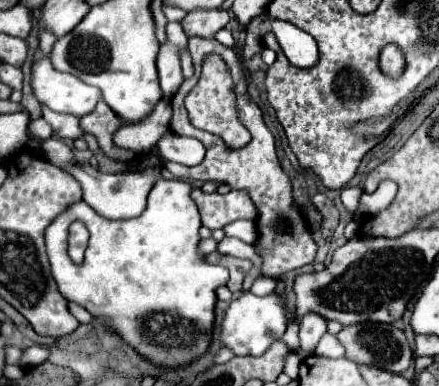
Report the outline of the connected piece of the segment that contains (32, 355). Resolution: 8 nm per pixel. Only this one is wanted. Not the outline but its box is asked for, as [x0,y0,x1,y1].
[20,344,50,368]

